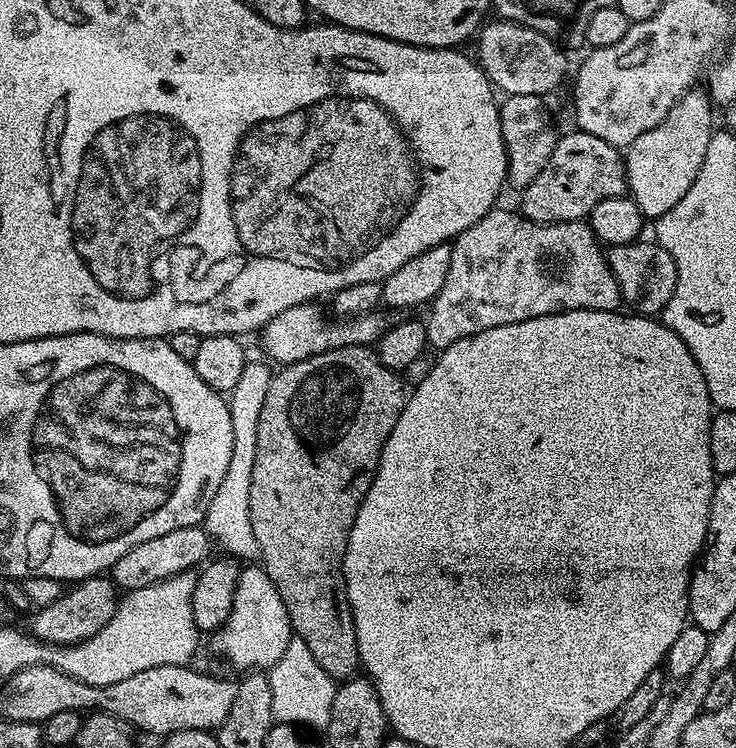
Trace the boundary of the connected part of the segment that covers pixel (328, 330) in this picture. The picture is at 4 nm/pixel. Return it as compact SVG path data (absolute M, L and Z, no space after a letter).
M316 302L290 306L290 310L282 310L278 318L270 318L270 322L258 336L265 354L269 356L267 357L269 361L277 360L277 365L283 366L302 362L306 358L329 352L335 348L345 348L348 344L372 346L380 339L380 335L385 330L386 321L380 317L379 311L367 312L361 316L327 320L320 313L320 306Z

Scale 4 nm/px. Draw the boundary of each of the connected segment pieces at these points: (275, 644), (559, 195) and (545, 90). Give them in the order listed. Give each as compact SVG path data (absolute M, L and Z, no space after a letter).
M262 566L245 567L236 583L230 618L214 634L217 654L225 656L234 667L244 668L240 670L267 670L282 658L293 635L286 606L282 606L282 598L278 598L266 570Z
M572 130L569 136L561 135L545 168L534 182L522 189L524 196L518 205L527 220L539 224L557 224L571 220L584 220L606 198L623 196L628 190L628 179L624 173L624 156L621 149L586 134Z
M499 18L489 19L479 29L479 40L478 63L488 75L493 89L499 90L505 97L532 94L548 98L568 72L569 53L556 41L546 38L546 34L538 34L538 30L525 24Z

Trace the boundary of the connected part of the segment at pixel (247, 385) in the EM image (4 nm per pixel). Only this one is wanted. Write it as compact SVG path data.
M245 363L238 383L227 397L230 426L234 426L234 450L230 450L226 478L222 478L222 486L218 486L218 494L214 494L214 502L210 502L208 514L202 521L204 531L219 547L220 544L224 548L252 550L256 547L254 526L250 526L250 474L254 474L254 453L258 451L258 418L274 375L273 369L268 369L269 365L264 364Z

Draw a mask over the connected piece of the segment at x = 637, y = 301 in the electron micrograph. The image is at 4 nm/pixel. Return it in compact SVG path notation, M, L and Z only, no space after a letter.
M641 238L633 244L614 244L607 249L608 265L620 287L620 299L629 304L633 313L659 317L663 313L666 302L674 294L674 286L678 286L678 266L676 259L652 238Z

